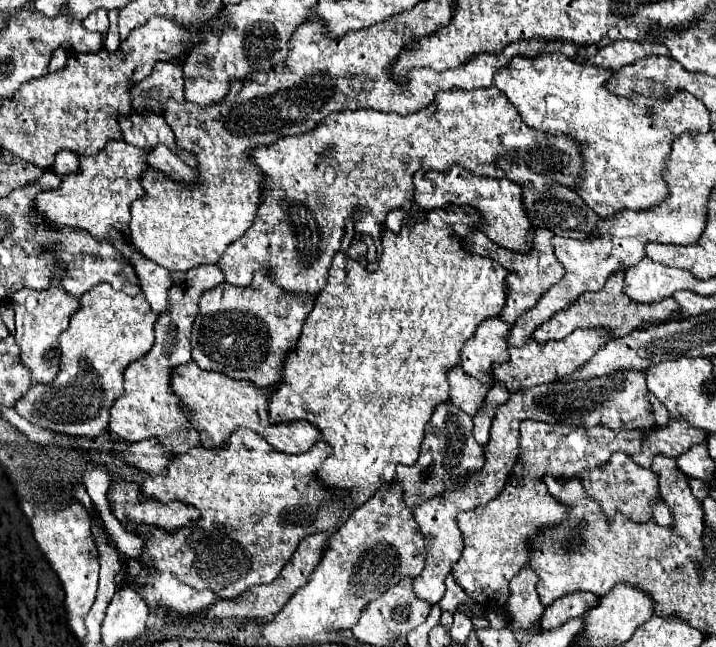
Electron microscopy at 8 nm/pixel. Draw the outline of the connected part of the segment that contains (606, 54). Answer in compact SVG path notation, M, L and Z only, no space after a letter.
M615 41L599 47L599 53L589 59L589 63L607 69L621 69L645 55L669 55L663 45L637 45L635 41Z

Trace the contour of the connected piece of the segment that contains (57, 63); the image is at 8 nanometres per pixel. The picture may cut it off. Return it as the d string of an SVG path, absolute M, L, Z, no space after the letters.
M63 48L57 49L51 57L51 63L49 63L49 73L55 73L59 69L63 69L67 64L69 54Z

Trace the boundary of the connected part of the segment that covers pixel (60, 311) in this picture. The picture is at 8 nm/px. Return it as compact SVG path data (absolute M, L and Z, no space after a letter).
M21 289L11 297L13 309L15 309L15 343L21 347L21 363L31 371L33 385L39 383L51 383L55 379L55 373L59 373L59 335L69 327L71 315L79 309L79 301L71 297L63 289Z

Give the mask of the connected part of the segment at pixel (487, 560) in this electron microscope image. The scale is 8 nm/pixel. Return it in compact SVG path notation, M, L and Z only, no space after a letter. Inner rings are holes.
M523 421L521 427L521 457L511 469L511 479L503 491L483 507L461 511L457 525L463 535L465 549L461 559L453 565L451 575L455 583L483 607L503 607L509 597L509 581L529 563L527 539L543 527L559 525L567 511L559 505L543 485L543 475L549 473L555 479L567 479L581 475L585 469L595 469L609 461L615 451L627 455L639 453L641 429L635 431L611 431L605 427L563 427L541 421Z

